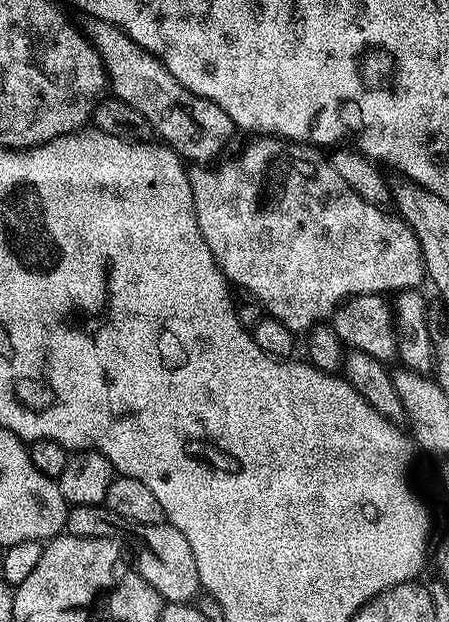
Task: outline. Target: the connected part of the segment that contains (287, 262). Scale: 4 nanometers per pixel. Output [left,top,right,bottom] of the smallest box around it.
[189,137,426,332]

